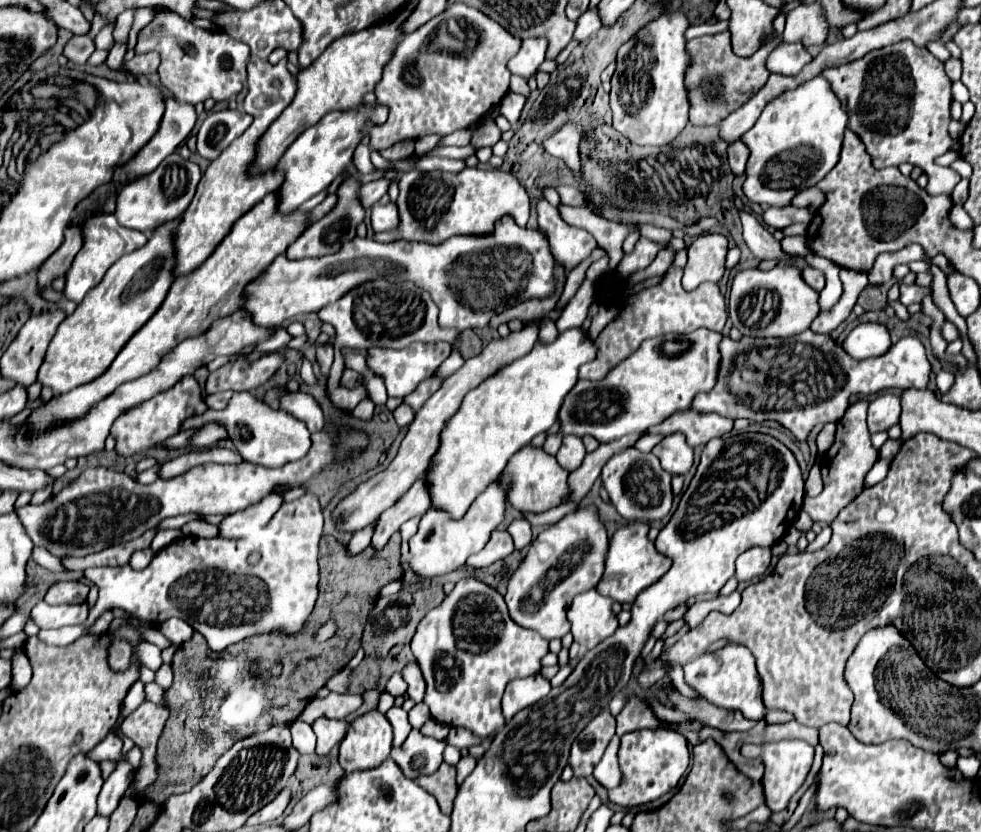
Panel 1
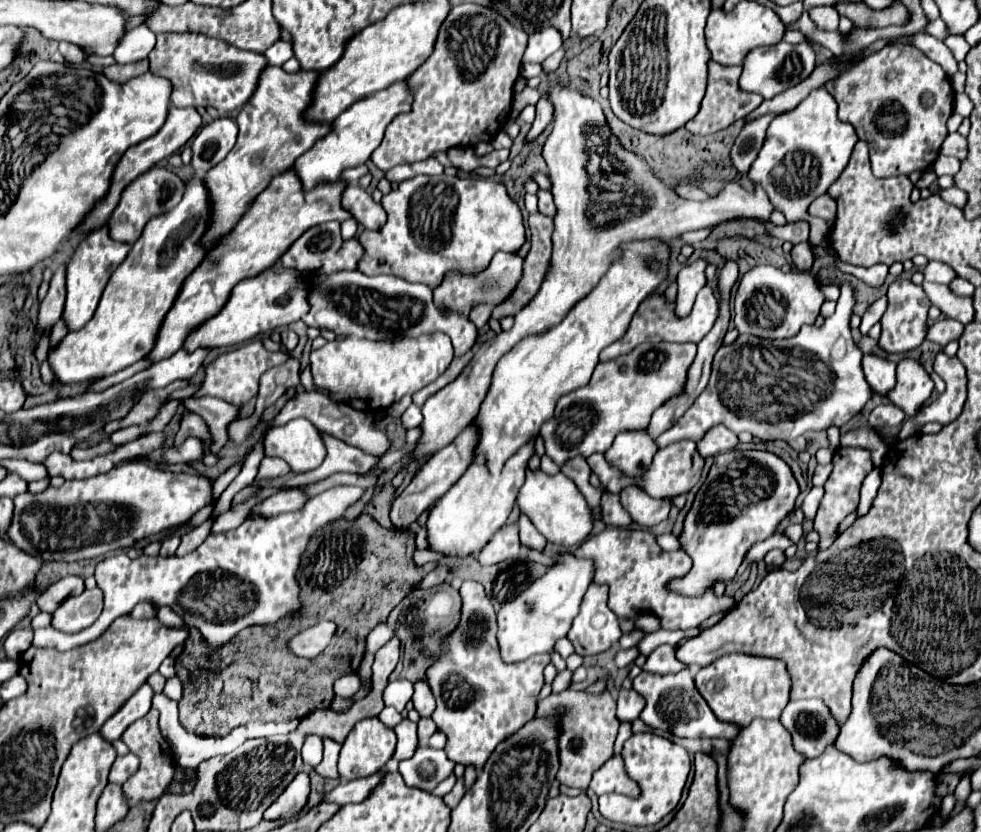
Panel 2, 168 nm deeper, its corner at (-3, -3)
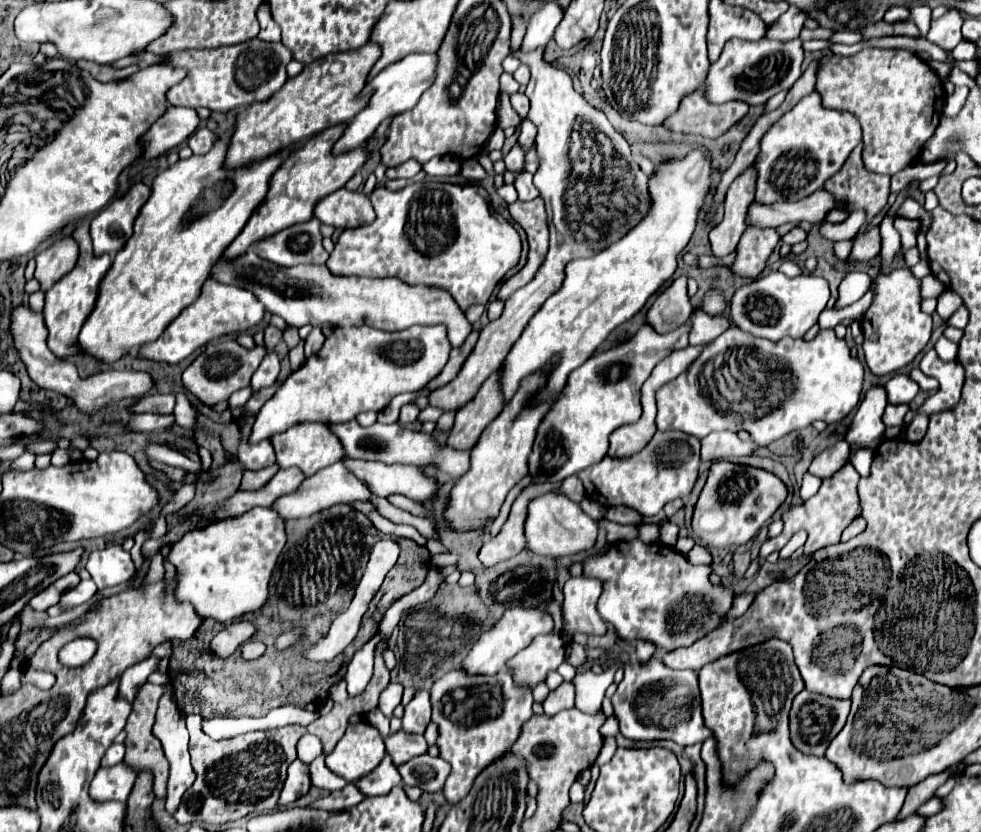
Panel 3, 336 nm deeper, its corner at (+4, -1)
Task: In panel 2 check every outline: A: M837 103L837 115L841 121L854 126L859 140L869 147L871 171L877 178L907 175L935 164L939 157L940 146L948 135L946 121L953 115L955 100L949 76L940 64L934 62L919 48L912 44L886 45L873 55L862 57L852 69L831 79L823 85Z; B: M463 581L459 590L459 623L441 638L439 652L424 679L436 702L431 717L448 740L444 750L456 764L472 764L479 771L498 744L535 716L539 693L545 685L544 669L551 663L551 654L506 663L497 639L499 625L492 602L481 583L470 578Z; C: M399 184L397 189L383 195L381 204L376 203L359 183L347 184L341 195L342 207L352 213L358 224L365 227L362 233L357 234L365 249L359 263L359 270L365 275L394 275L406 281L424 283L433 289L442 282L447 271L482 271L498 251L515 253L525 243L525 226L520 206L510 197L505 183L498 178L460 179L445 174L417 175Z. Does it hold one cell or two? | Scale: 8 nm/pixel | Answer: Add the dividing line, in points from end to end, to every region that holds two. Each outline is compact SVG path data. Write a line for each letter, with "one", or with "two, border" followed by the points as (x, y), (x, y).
A: one
B: one
C: two, border (382, 204), (386, 213), (385, 222), (376, 229), (365, 230)

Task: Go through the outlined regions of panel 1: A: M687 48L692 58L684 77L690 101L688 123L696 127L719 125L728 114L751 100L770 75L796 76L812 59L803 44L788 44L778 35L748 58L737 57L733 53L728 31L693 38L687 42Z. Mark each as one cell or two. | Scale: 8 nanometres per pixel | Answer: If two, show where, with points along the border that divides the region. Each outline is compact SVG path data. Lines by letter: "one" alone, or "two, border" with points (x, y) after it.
A: two, border (784, 41), (766, 56), (764, 65), (770, 74)

